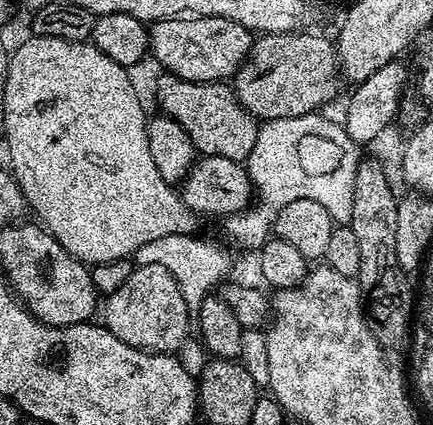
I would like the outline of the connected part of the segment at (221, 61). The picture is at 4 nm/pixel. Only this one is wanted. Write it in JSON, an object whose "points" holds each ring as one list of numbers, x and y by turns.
{"points":[[182,16,164,18,148,27,148,53,153,54,162,71,192,82,220,82,232,79,242,62,251,52,254,31,235,20,219,16]]}

